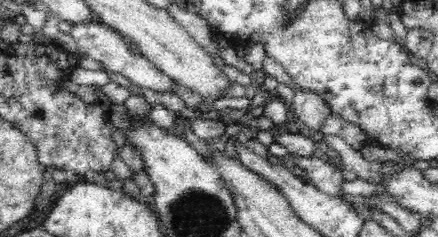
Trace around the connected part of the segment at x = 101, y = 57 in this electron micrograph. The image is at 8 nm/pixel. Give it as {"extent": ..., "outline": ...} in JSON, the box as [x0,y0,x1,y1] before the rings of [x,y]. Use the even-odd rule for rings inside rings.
{"extent":[70,22,176,94],"outline":[[[90,22],[72,26],[70,34],[73,36],[78,48],[103,64],[105,66],[104,70],[126,76],[131,80],[132,85],[147,88],[154,92],[170,92],[170,94],[174,94],[174,88],[176,88],[174,80],[166,76],[161,70],[158,70],[147,58],[131,51],[128,39],[118,31],[107,27],[103,23]]]}

